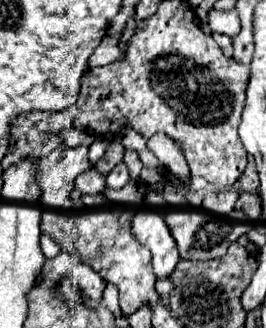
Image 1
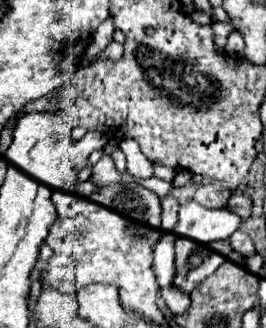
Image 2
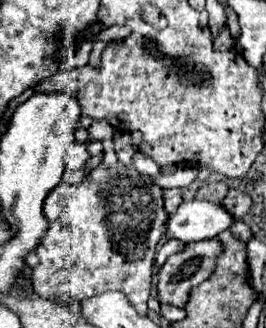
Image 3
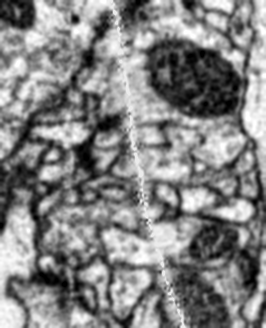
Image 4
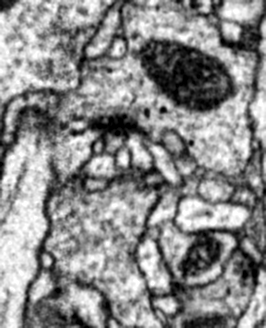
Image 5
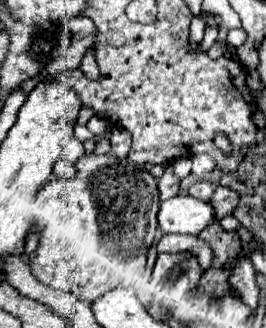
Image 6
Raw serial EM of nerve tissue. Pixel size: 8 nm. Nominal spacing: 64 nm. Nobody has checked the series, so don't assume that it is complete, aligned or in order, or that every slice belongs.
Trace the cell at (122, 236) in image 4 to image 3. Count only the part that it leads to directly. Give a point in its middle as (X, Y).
(172, 248)

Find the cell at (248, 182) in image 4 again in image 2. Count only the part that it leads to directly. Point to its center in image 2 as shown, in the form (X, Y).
(241, 204)

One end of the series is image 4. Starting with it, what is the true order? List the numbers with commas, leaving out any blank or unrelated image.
4, 1, 5, 2, 3, 6

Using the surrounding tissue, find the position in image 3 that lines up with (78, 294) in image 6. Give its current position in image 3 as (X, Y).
(74, 293)

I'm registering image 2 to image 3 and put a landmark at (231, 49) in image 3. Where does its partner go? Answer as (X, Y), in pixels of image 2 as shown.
(232, 59)

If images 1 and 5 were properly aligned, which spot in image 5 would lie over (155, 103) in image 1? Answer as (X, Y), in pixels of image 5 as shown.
(155, 96)

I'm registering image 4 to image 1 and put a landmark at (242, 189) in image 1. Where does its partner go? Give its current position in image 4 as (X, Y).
(240, 176)

